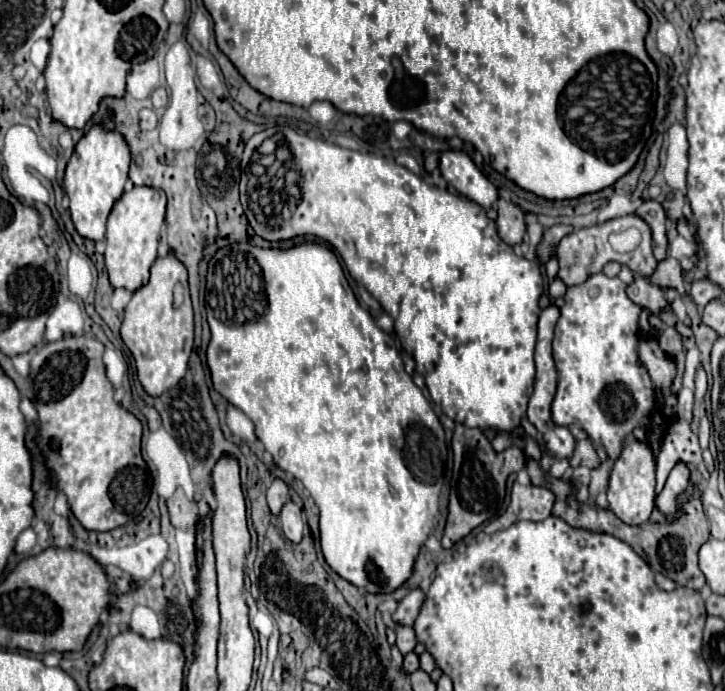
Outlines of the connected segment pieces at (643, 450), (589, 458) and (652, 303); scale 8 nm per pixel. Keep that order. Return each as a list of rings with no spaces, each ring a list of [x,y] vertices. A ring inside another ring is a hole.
[[[628,441],[622,455],[614,463],[614,469],[608,479],[608,491],[606,491],[608,509],[626,525],[642,525],[648,521],[650,513],[654,511],[654,495],[656,495],[654,471],[656,471],[656,463],[654,463],[654,455],[650,447],[646,443]]]
[[[590,439],[578,441],[578,447],[576,447],[576,451],[574,451],[572,459],[570,459],[570,465],[572,465],[572,467],[584,465],[584,467],[588,467],[588,469],[600,467],[600,457],[598,457],[598,453],[594,451]]]
[[[636,277],[626,287],[626,293],[636,305],[642,305],[644,309],[648,309],[652,313],[660,313],[668,305],[662,295],[662,289],[658,285],[652,285],[646,277]]]

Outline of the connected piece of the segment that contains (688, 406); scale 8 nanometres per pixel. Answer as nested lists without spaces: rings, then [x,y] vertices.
[[[682,389],[678,393],[678,417],[686,419],[688,423],[692,421],[692,403],[694,403],[692,389]]]

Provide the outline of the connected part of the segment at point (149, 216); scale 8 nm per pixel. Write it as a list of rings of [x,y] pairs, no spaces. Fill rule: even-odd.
[[[134,185],[130,191],[122,193],[122,197],[114,203],[106,223],[106,253],[104,253],[112,287],[136,291],[138,287],[146,285],[150,265],[156,259],[164,213],[166,213],[166,195],[162,189],[156,187]]]

